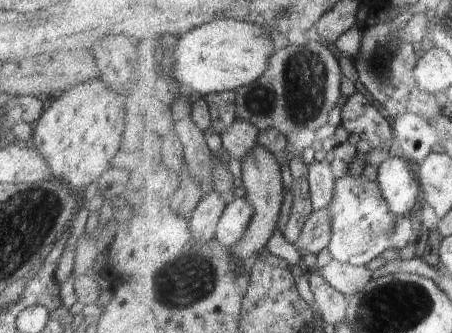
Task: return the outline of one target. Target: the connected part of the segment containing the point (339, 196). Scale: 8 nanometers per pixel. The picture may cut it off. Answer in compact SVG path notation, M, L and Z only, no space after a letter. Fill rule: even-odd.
M350 170L337 179L336 195L331 205L331 212L334 218L334 235L328 247L329 251L333 259L355 266L368 266L368 263L378 259L384 251L388 251L390 248L399 250L408 247L410 243L416 244L420 239L421 227L423 226L418 211L408 216L399 216L391 210L378 177L370 179L363 173Z

